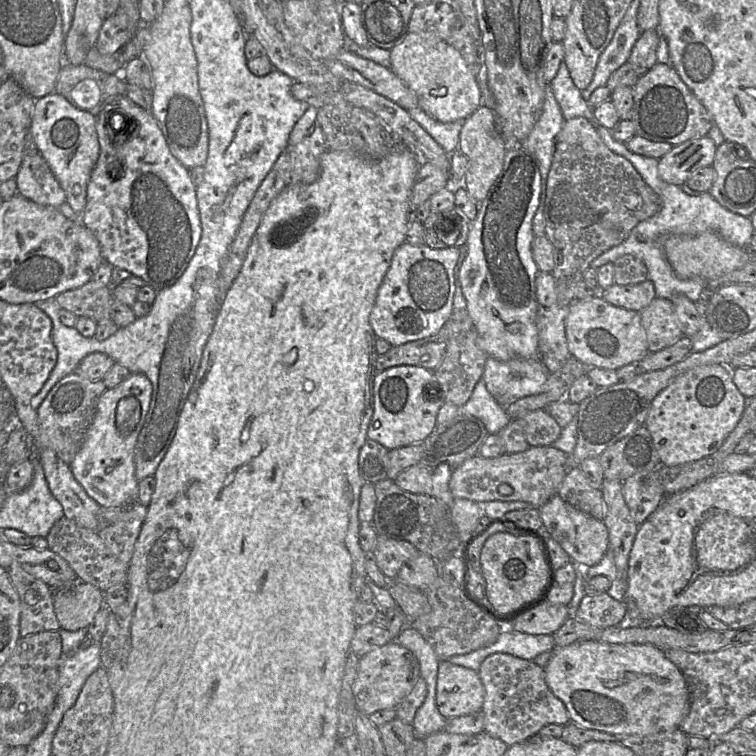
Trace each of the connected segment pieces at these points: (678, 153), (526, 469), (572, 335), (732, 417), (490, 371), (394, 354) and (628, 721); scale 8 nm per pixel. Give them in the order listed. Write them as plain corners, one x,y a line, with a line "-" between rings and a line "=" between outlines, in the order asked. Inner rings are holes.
707,135
673,146
658,159
658,174
667,183
682,186
694,171
712,165
716,148
=
530,446
527,450
517,453
505,453
494,458
479,455
472,456
462,462
451,474
449,489
454,498
466,498
478,504
488,501
524,501
532,507
540,508
558,489
568,473
568,454
550,446
-
509,484
513,492
502,495
498,492
499,485
=
600,295
575,300
569,306
565,330
571,355
588,368
618,370
624,365
641,361
649,353
640,312
614,306
=
723,364
700,366
677,377
654,398
644,423
651,434
660,465
677,466
700,460
716,452
736,428
746,401
732,380
731,370
=
488,357
483,373
487,390
505,408
520,398
541,392
548,376
549,372
540,358
513,358
508,361
501,361
493,357
=
443,326
436,334
427,338
392,346
386,353
378,355
376,360
377,372
400,365
412,365
435,370
444,358
447,341
448,329
446,329
446,326
=
576,641
555,647
544,670
548,687
565,704
570,721
587,729
615,737
649,735
679,728
689,712
683,674
653,645

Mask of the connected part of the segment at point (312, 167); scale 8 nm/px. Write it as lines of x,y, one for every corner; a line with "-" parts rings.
309,106
295,123
286,147
291,159
290,183
311,184
320,174
320,158
326,150
317,108

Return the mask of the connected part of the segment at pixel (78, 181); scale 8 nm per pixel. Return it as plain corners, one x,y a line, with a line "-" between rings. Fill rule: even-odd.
53,92
35,99
30,136
64,190
66,202
81,221
88,182
100,152
96,115
76,108
64,96

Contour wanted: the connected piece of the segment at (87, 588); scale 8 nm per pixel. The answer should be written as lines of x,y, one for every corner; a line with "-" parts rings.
86,582
54,591
54,611
60,628
67,631
87,629
98,611
106,607
104,592

